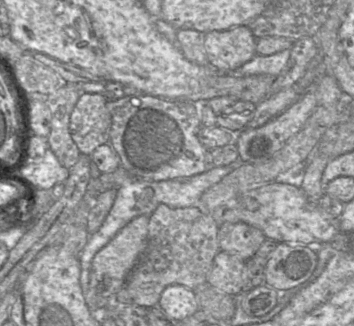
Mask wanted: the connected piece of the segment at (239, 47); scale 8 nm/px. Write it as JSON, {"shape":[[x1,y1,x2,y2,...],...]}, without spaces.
{"shape":[[248,26,205,34,208,65,220,73,237,73,256,53,256,38]]}

